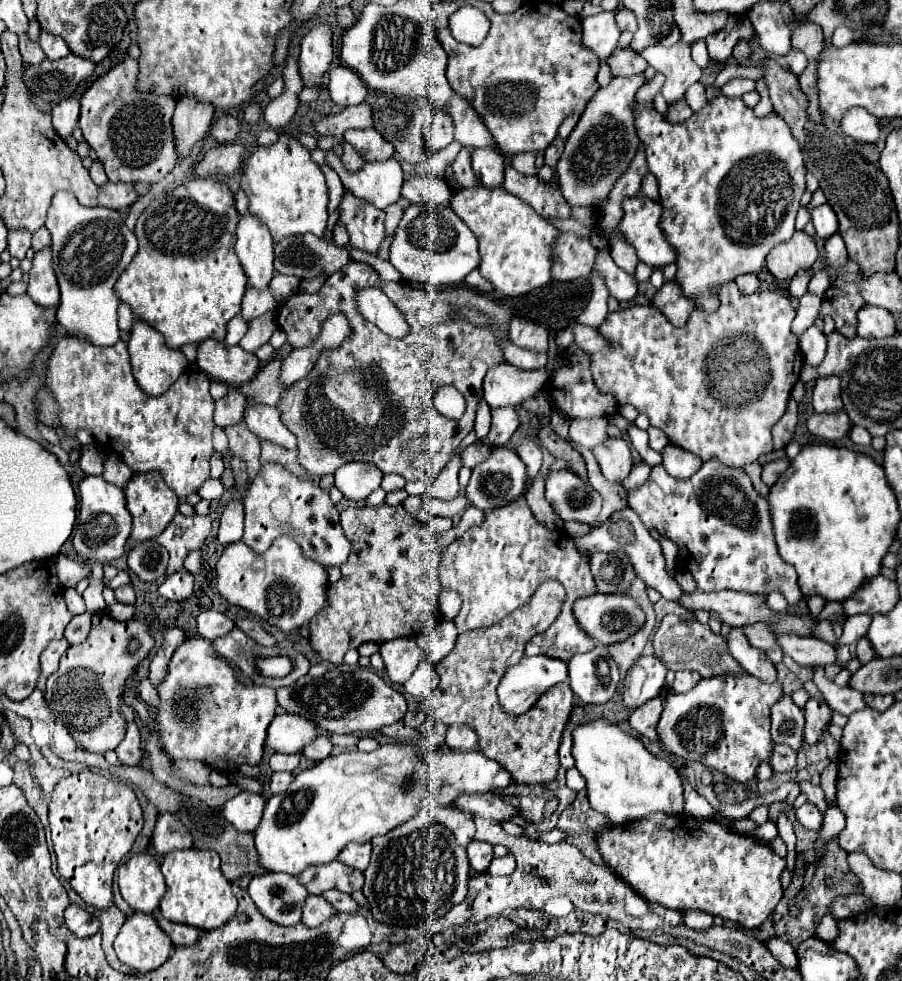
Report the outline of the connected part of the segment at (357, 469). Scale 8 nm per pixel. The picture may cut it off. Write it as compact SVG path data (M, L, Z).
M347 462L335 470L335 486L345 498L361 502L379 488L383 472L371 462Z

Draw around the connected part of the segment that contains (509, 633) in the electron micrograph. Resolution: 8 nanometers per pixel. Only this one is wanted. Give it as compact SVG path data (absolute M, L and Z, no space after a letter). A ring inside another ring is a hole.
M545 580L535 594L531 596L531 600L517 608L515 612L511 612L507 618L503 618L503 622L489 626L489 628L475 628L471 632L463 632L457 638L457 644L453 648L453 652L443 658L437 664L437 672L441 676L441 684L431 692L431 696L427 698L427 712L441 720L441 722L455 722L455 724L471 724L475 728L475 732L479 734L479 748L487 758L495 758L497 762L501 762L501 766L505 766L513 780L523 782L523 784L545 784L549 780L555 778L557 768L559 768L559 758L557 758L557 750L559 750L559 742L561 742L561 732L569 720L569 714L573 710L573 690L567 682L553 686L551 690L547 690L545 694L539 696L539 700L521 716L515 718L511 714L505 714L503 708L499 706L499 698L497 698L497 686L507 670L507 666L517 664L523 654L525 654L525 642L529 638L533 638L535 634L547 630L555 618L561 612L565 600L565 588L559 580Z

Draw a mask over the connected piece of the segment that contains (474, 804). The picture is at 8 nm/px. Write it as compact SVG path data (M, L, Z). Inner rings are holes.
M477 794L475 796L459 796L457 806L461 810L469 810L481 818L495 818L497 822L509 822L511 816L519 814L511 804L503 800L501 794Z

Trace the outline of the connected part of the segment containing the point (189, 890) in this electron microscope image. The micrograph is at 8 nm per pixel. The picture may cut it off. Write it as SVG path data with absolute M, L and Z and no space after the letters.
M195 846L185 850L171 850L165 854L161 870L167 880L167 892L161 898L159 910L167 920L183 922L199 930L211 930L223 926L229 922L229 918L235 916L237 898L231 892L231 882L221 872L219 854L213 850L199 850Z

